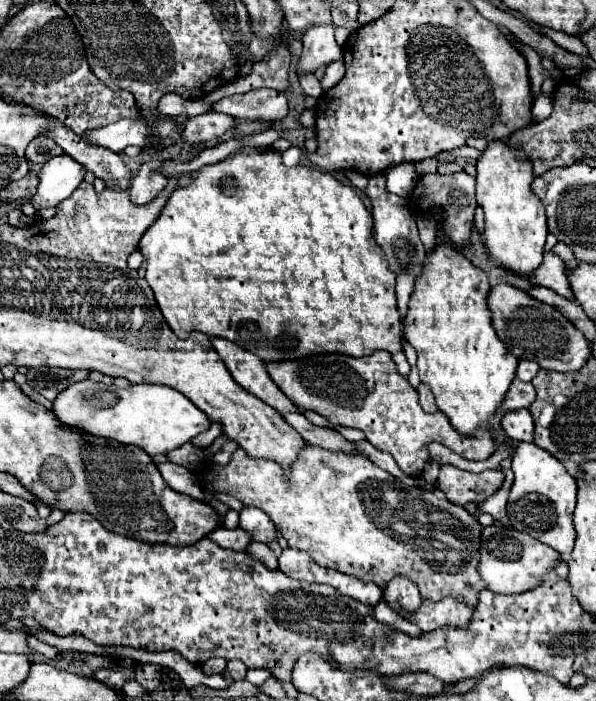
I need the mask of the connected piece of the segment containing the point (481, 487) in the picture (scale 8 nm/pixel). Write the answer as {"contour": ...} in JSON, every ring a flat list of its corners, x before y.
{"contour":[[441,465,439,469,439,479,437,479,437,489,445,493,445,497,455,503,465,507,467,503,477,503,481,505,489,495,493,495,505,475,503,471,483,471,483,473,469,473,453,465]]}

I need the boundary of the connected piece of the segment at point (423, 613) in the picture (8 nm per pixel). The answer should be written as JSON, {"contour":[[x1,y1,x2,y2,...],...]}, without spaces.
{"contour":[[443,597,441,601,423,599,415,613,403,613,403,609,395,609,395,613,415,623,421,631,435,631,439,627,469,627,473,607,455,597]]}

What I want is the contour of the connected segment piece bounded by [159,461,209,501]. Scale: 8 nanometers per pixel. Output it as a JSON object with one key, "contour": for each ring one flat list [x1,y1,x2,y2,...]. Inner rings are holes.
{"contour":[[165,461,165,463,159,465,159,471,161,471,161,477,165,479,165,483,171,489,175,489,179,493,185,493,185,495,189,495,193,499,199,499,199,501,209,501,189,469]]}

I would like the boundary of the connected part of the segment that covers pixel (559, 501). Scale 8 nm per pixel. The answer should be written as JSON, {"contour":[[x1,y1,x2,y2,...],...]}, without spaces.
{"contour":[[535,443,515,445,513,473,515,473,515,481,507,503,507,515,513,527,517,531,531,535,541,543,547,543,561,555,571,555,575,543,575,529,573,529,573,509,575,509,575,493,577,493,575,479,567,473,565,465,561,465,545,449,539,449]]}

